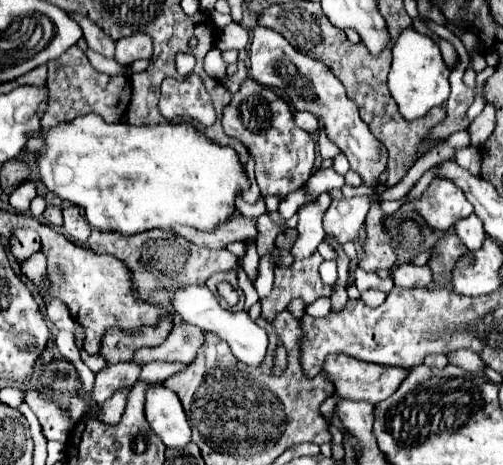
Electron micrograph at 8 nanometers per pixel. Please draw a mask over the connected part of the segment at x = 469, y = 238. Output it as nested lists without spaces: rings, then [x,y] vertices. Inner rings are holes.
[[[473,213],[465,219],[461,219],[459,223],[455,223],[455,233],[461,237],[461,241],[473,251],[479,249],[485,241],[485,229],[483,229],[483,221]]]

